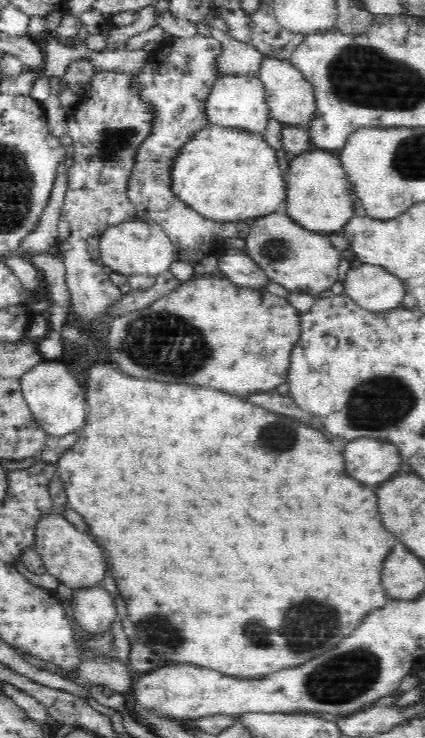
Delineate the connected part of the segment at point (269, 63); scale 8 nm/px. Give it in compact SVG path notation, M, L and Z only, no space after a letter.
M266 58L258 73L267 91L268 105L271 117L280 122L281 126L293 126L298 130L310 130L310 122L316 115L317 105L315 88L308 82L298 68L290 60Z

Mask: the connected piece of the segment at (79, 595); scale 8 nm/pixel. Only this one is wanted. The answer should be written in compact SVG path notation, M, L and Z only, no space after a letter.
M102 586L74 591L71 608L77 629L91 638L106 635L117 617L114 600Z

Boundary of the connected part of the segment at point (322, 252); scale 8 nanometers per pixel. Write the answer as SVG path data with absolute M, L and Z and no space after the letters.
M268 214L249 222L244 251L264 271L270 282L280 284L288 292L297 292L318 296L327 290L342 276L345 264L340 262L340 249L328 238L324 238L312 229L306 230L288 216Z

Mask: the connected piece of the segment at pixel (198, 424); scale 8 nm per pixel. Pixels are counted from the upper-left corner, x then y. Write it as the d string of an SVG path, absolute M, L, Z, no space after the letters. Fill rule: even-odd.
M98 362L90 368L85 401L86 424L80 430L76 443L59 454L56 462L57 477L61 479L68 507L74 508L82 516L88 526L88 534L106 554L108 568L114 572L109 572L109 575L114 576L120 598L124 600L126 620L132 622L132 638L147 646L161 658L163 664L199 666L237 680L262 680L278 670L296 668L308 662L312 656L321 655L324 650L332 650L332 646L336 646L336 642L340 642L344 634L352 634L352 630L356 630L360 622L364 622L364 614L370 614L372 610L376 610L376 606L384 606L380 572L384 558L396 544L396 538L392 538L392 534L388 534L380 524L376 496L372 488L362 486L346 476L342 454L326 442L322 432L292 422L292 418L270 414L264 407L260 408L252 402L234 398L230 394L220 394L218 390L208 390L204 386L160 384L148 382L144 378L128 378L108 362ZM212 614L224 614L226 620L242 622L244 634L250 640L278 646L282 650L286 648L288 656L268 652L268 648L264 650L260 646L248 646L236 654L216 652L212 644L208 644L208 640L202 640L202 622L210 624Z

